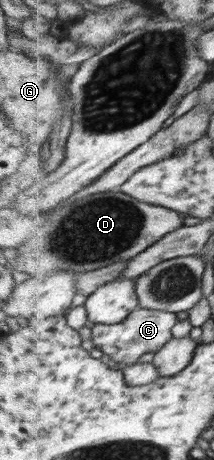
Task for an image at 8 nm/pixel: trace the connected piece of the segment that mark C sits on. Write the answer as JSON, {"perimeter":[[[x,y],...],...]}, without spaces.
{"perimeter":[[[140,308],[127,317],[123,323],[115,325],[95,324],[91,339],[96,347],[112,358],[114,365],[133,365],[147,353],[161,351],[174,338],[175,326],[179,317],[171,311]]]}

